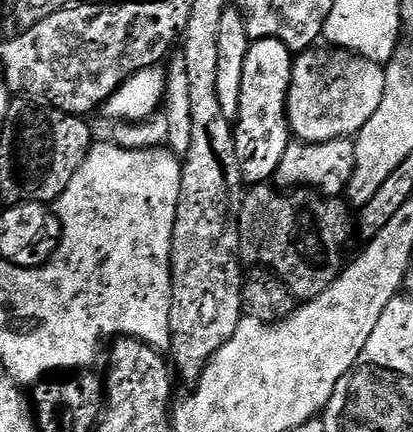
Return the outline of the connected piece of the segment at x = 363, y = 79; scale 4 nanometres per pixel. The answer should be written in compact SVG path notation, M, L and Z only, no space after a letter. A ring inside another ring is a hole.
M342 47L326 48L303 51L296 58L291 96L287 99L287 116L294 136L303 143L354 138L365 123L377 115L387 91L388 70L383 70L377 62Z

